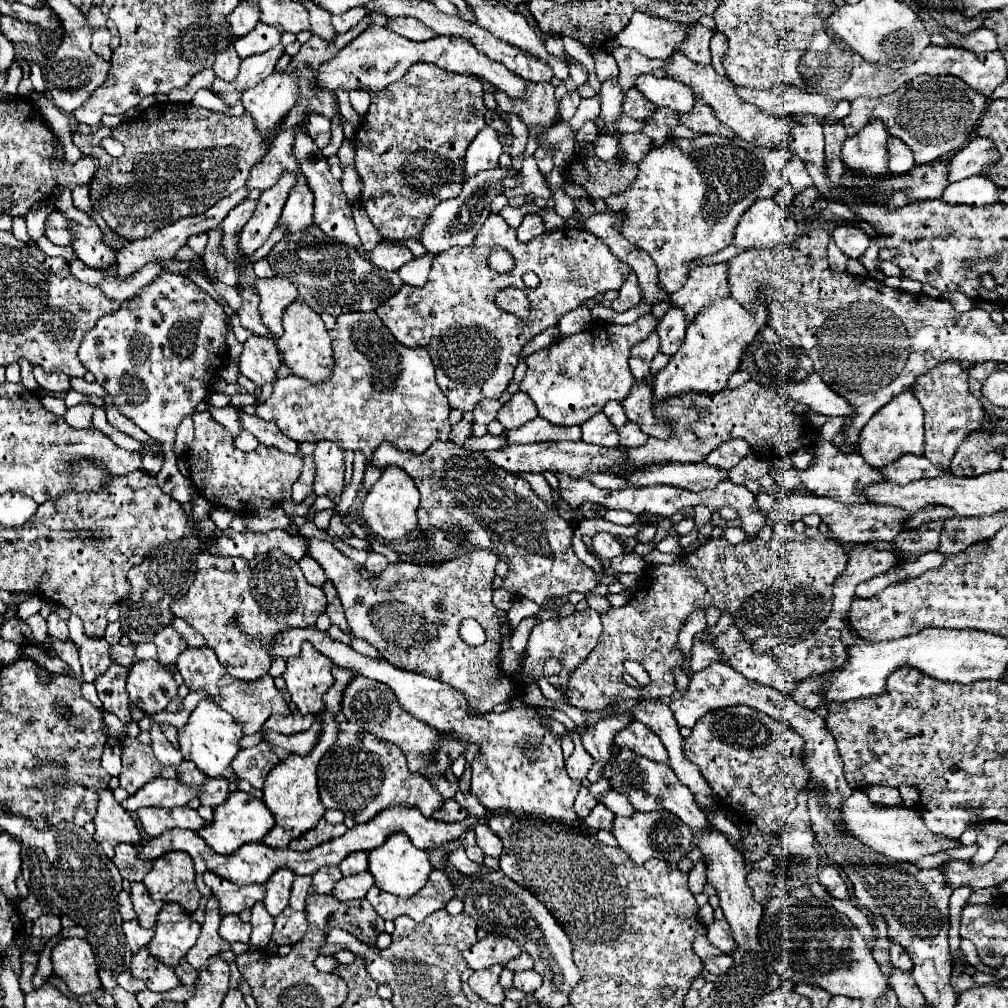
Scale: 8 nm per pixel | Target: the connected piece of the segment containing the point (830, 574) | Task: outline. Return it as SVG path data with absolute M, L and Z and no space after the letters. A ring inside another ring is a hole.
M775 523L771 541L745 539L739 545L731 545L725 537L717 537L705 541L695 553L683 555L671 565L649 565L645 573L639 577L637 589L633 597L627 601L627 605L617 609L611 607L607 613L601 615L603 633L599 637L599 643L583 661L583 665L571 673L565 695L571 705L581 709L591 709L591 711L603 709L613 699L619 701L635 699L635 697L659 699L659 697L673 695L675 693L673 669L685 669L683 655L677 647L677 633L695 605L703 609L707 609L709 605L715 605L721 611L729 609L733 613L735 625L743 629L747 641L755 641L763 635L777 635L783 639L811 635L823 625L825 617L829 615L833 583L845 571L845 567L847 567L847 553L841 547L841 543L837 543L835 539L823 533L819 533L817 537L807 537L805 533L797 533L791 525L783 525L783 523ZM625 659L635 659L645 667L645 671L651 677L649 687L637 689L623 681Z

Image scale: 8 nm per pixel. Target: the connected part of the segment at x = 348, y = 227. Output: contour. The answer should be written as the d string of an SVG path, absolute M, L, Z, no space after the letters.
M295 129L295 143L293 143L293 155L299 163L299 173L303 173L303 177L307 177L307 185L315 195L315 225L319 225L323 229L323 233L327 233L329 237L353 245L355 249L359 249L361 253L365 253L361 249L359 243L359 235L355 231L355 221L351 215L351 203L347 201L341 183L331 175L329 165L325 161L325 157L321 155L321 149L311 141L311 137L303 131L303 129Z

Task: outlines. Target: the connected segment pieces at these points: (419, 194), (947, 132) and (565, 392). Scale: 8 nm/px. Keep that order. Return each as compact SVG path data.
M423 61L411 65L411 69L407 69L399 81L387 85L387 89L371 93L371 107L355 133L355 169L363 183L361 207L383 237L391 241L419 241L419 229L423 229L423 221L427 221L431 209L435 209L439 201L459 195L465 181L463 153L467 153L467 145L471 145L475 135L485 127L487 107L483 95L483 83L477 77L447 73Z
M929 77L925 81L929 81L925 87L899 87L897 91L883 97L859 97L851 101L851 113L843 119L847 135L851 137L859 133L859 129L871 119L881 119L889 135L899 137L913 151L917 165L929 165L949 153L963 149L989 105L987 97L975 93L975 89L957 77Z
M649 313L639 317L633 325L609 325L609 323L599 323L587 331L581 331L571 337L563 337L555 341L551 347L535 351L533 355L527 357L527 373L525 379L521 381L521 391L527 393L533 403L537 405L539 417L551 421L553 425L581 425L585 423L591 415L599 413L603 405L611 399L623 401L623 397L629 393L631 385L635 383L631 371L629 371L629 351L635 343L643 341L657 325L657 319L653 319Z

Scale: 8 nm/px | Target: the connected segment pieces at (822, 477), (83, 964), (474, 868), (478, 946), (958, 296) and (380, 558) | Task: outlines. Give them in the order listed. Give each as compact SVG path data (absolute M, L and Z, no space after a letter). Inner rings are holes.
M820 440L819 449L815 451L815 461L813 465L805 469L797 469L797 475L805 487L805 491L813 495L823 495L823 497L833 497L841 503L865 503L863 487L871 483L883 481L883 475L875 469L871 469L859 453L843 453L839 447L835 447L832 442Z
M65 937L61 939L51 953L53 973L61 977L69 991L75 995L93 993L101 987L97 977L97 961L91 951L91 945L85 939ZM71 965L75 965L71 969Z
M461 847L455 849L455 851L451 851L451 853L447 855L447 859L449 859L449 865L451 865L451 867L455 867L457 871L467 873L467 875L475 875L475 873L479 873L479 871L483 869L483 865L475 865L475 861L471 861Z
M491 935L479 939L471 949L463 953L467 965L471 969L485 969L495 963L505 965L507 961L515 959L521 953L521 947L511 941L511 937L501 937L501 935Z
M953 291L953 293L943 293L943 299L951 301L953 303L953 309L955 311L969 311L975 307L975 301L965 297L961 291Z
M369 551L369 557L367 557L367 561L365 561L365 569L367 569L371 575L379 575L387 565L389 565L389 561L387 561L385 555L375 553L375 551Z

